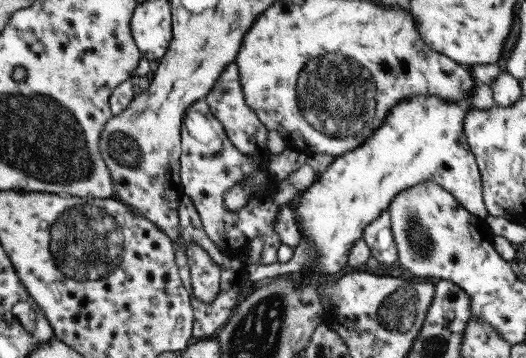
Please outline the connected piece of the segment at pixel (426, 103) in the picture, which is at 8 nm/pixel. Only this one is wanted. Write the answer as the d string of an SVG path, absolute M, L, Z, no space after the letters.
M475 83L471 86L471 90L467 90L469 91L467 98L465 98L465 100L459 100L459 102L445 102L445 100L439 100L439 98L435 98L435 96L429 96L429 94L419 94L419 96L411 96L411 98L407 98L407 100L401 100L399 104L395 104L395 106L387 112L387 116L383 118L383 122L379 124L378 128L373 130L373 134L371 134L365 142L359 144L359 146L355 146L355 148L349 150L349 152L341 154L341 156L333 157L327 168L316 175L315 180L309 187L303 189L294 200L295 209L293 209L293 214L295 214L295 222L297 222L295 223L295 226L297 226L297 232L299 232L300 238L307 238L307 242L311 242L311 246L315 246L315 261L309 265L305 265L305 267L300 270L300 284L309 284L309 280L314 278L314 276L317 276L317 278L332 278L333 280L333 276L339 274L339 271L347 266L347 252L349 252L349 248L351 248L351 244L355 242L355 239L361 238L361 230L363 230L371 220L375 220L375 218L379 216L379 213L383 212L383 210L388 207L388 204L391 203L395 194L399 194L403 189L415 186L421 181L431 179L431 181L439 183L439 185L441 185L446 192L449 192L449 194L455 198L455 201L465 210L469 211L471 215L481 217L482 219L485 218L485 215L487 214L482 202L479 171L476 162L474 161L474 156L471 154L463 134L463 115L467 113L467 109L471 109L473 87L475 87Z

